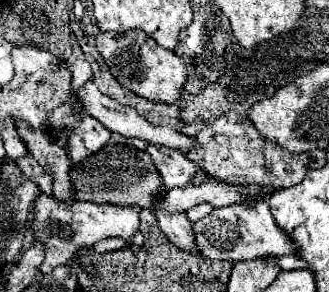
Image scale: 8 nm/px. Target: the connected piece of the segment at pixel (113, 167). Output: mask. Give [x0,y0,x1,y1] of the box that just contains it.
[71,143,167,209]

